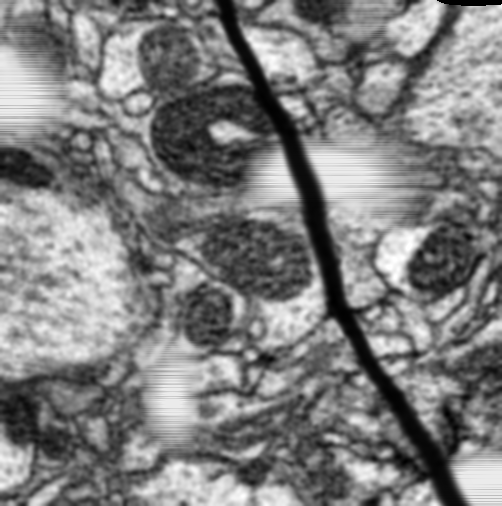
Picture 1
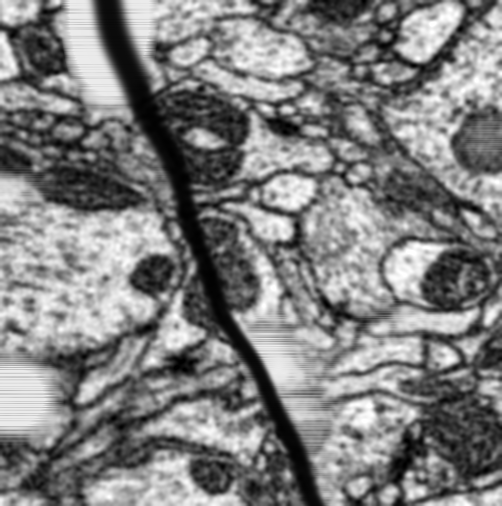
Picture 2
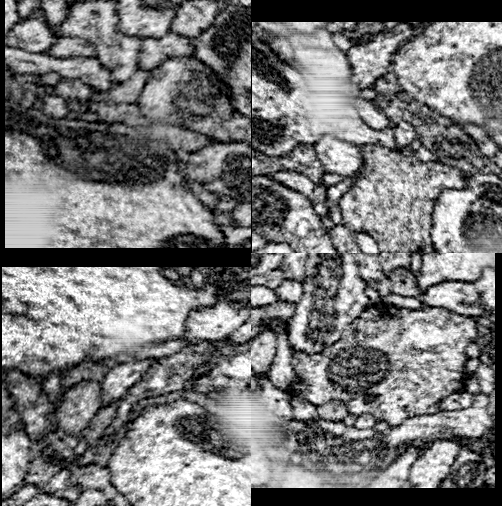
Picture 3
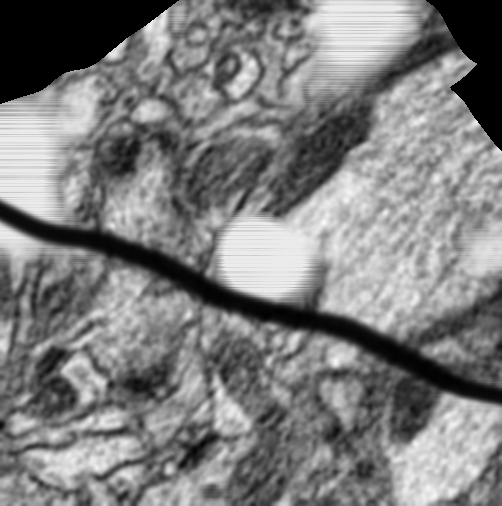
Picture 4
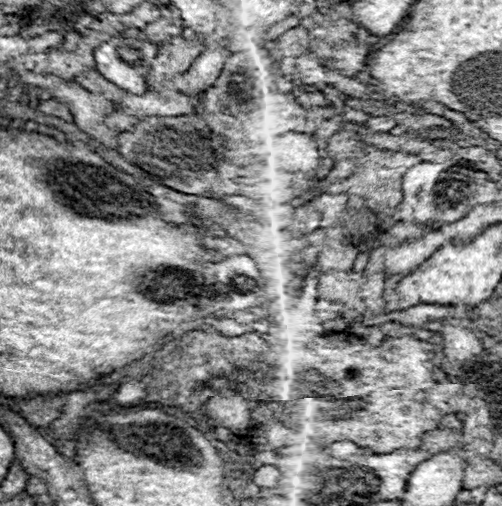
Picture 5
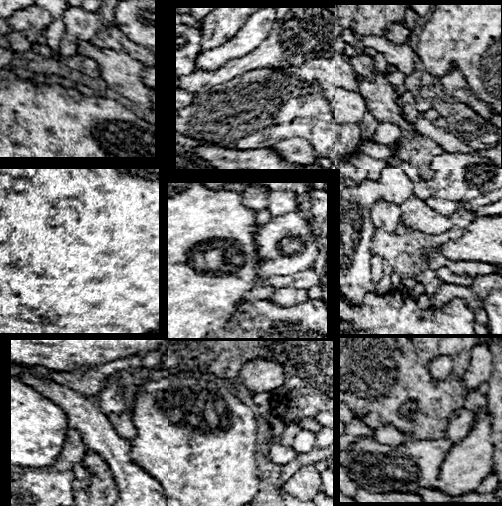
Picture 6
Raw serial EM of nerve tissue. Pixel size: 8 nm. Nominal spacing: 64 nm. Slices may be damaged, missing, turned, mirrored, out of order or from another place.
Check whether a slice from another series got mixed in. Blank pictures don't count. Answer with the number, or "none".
none

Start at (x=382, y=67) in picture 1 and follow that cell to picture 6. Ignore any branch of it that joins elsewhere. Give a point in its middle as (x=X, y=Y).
(x=399, y=32)

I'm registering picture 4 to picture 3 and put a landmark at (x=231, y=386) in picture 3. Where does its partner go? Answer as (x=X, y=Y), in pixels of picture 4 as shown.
(x=363, y=368)

